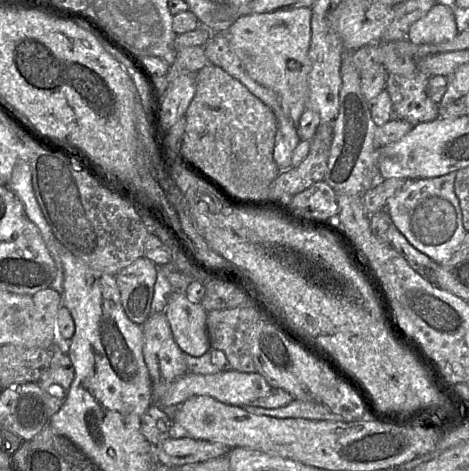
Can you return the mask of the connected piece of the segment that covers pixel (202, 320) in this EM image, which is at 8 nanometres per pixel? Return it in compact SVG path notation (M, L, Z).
M173 292L163 312L173 338L184 354L200 357L209 352L207 313L201 304L193 304L183 293Z

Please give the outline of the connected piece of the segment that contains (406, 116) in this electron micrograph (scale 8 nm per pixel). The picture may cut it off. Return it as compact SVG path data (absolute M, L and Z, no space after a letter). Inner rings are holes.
M417 60L393 63L387 67L387 71L385 90L392 101L393 118L404 120L413 126L438 118L438 105L431 100L428 94L429 78L420 71Z

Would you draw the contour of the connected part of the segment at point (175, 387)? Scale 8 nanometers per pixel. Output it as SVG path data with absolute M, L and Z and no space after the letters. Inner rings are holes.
M224 370L214 375L198 375L187 372L170 385L155 384L154 386L154 403L164 409L174 409L194 396L209 396L224 404L241 408L257 406L273 409L286 406L294 400L285 390L272 387L261 374L235 370Z

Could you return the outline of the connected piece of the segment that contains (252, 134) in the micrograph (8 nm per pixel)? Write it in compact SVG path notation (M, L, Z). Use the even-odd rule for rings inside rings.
M210 63L196 73L196 92L184 117L183 156L200 167L226 193L240 201L272 200L266 196L269 186L280 173L274 160L277 124L275 114L264 102L239 80Z

